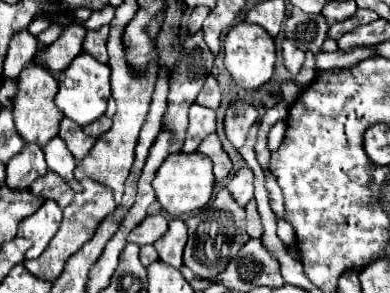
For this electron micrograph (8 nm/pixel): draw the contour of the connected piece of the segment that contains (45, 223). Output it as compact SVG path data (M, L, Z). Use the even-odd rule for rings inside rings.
M47 200L33 216L25 218L19 224L21 236L33 242L29 252L25 252L27 258L37 258L47 248L47 244L51 242L51 238L59 230L61 218L63 216L61 216L61 208L57 206L57 202L55 200Z

